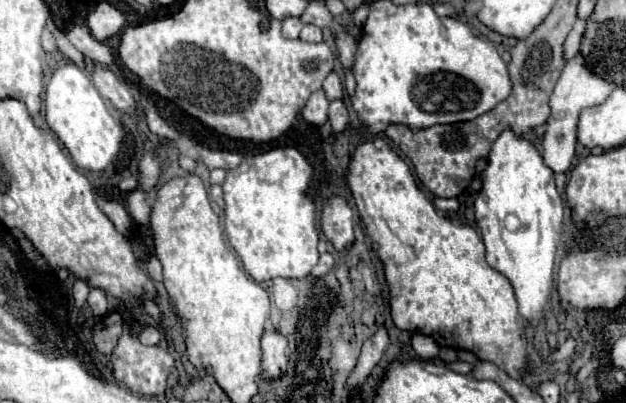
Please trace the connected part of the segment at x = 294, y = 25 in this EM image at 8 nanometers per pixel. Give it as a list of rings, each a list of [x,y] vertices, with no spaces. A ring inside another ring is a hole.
[[[289,17],[289,19],[285,19],[285,21],[283,21],[283,37],[289,37],[289,39],[299,37],[301,27],[303,27],[303,23],[301,23],[299,17]]]

